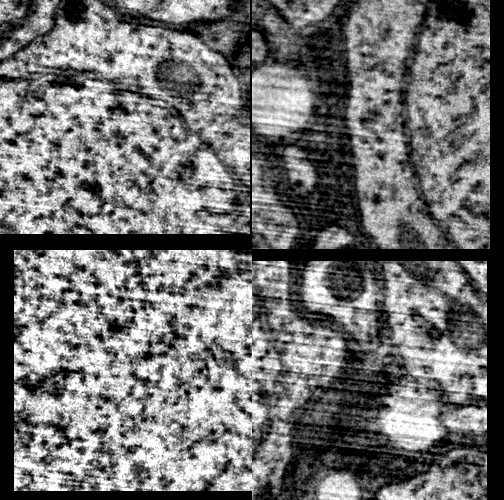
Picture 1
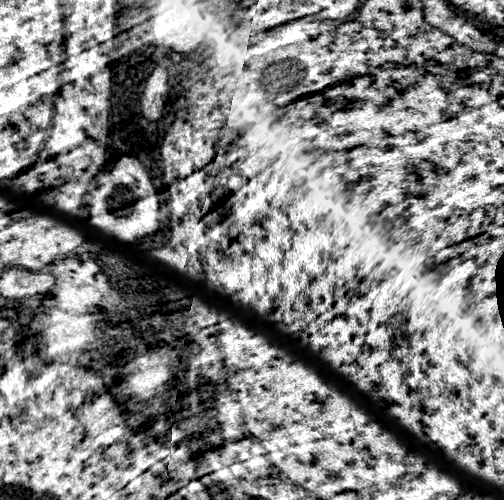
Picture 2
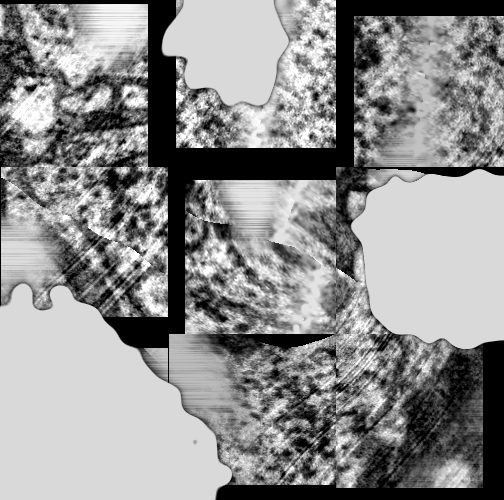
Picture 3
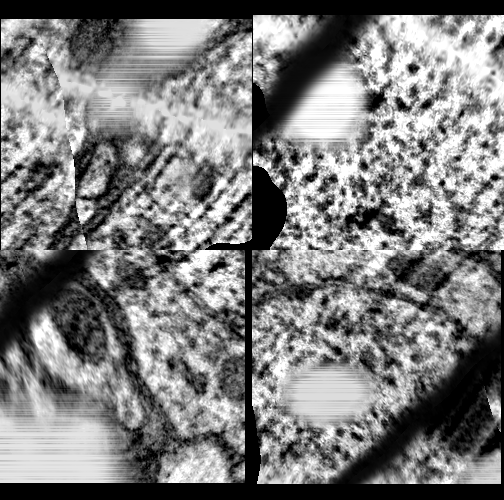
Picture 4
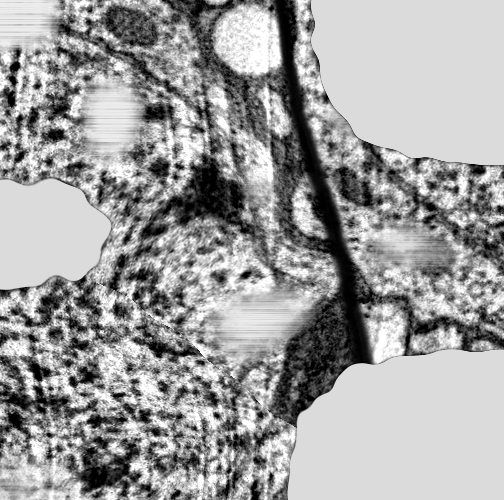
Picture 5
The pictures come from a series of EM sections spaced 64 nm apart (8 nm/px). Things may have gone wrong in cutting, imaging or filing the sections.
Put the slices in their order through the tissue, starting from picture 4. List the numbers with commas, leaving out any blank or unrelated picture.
4, 5, 1, 3, 2

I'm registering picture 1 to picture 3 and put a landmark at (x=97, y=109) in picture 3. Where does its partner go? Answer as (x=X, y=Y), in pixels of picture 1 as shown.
(x=475, y=430)

